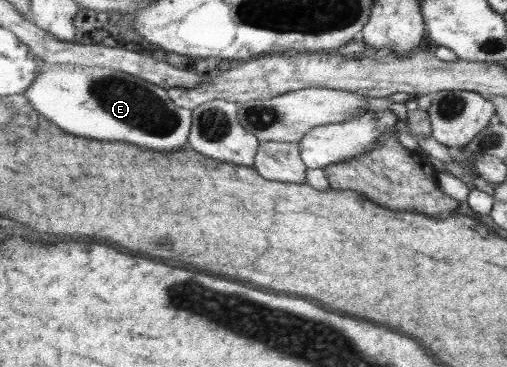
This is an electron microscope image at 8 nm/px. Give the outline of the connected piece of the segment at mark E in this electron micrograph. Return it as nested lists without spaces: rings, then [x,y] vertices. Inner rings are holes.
[[[44,63],[24,95],[34,111],[78,137],[116,139],[166,153],[188,146],[193,111],[174,105],[167,90],[111,67]]]

